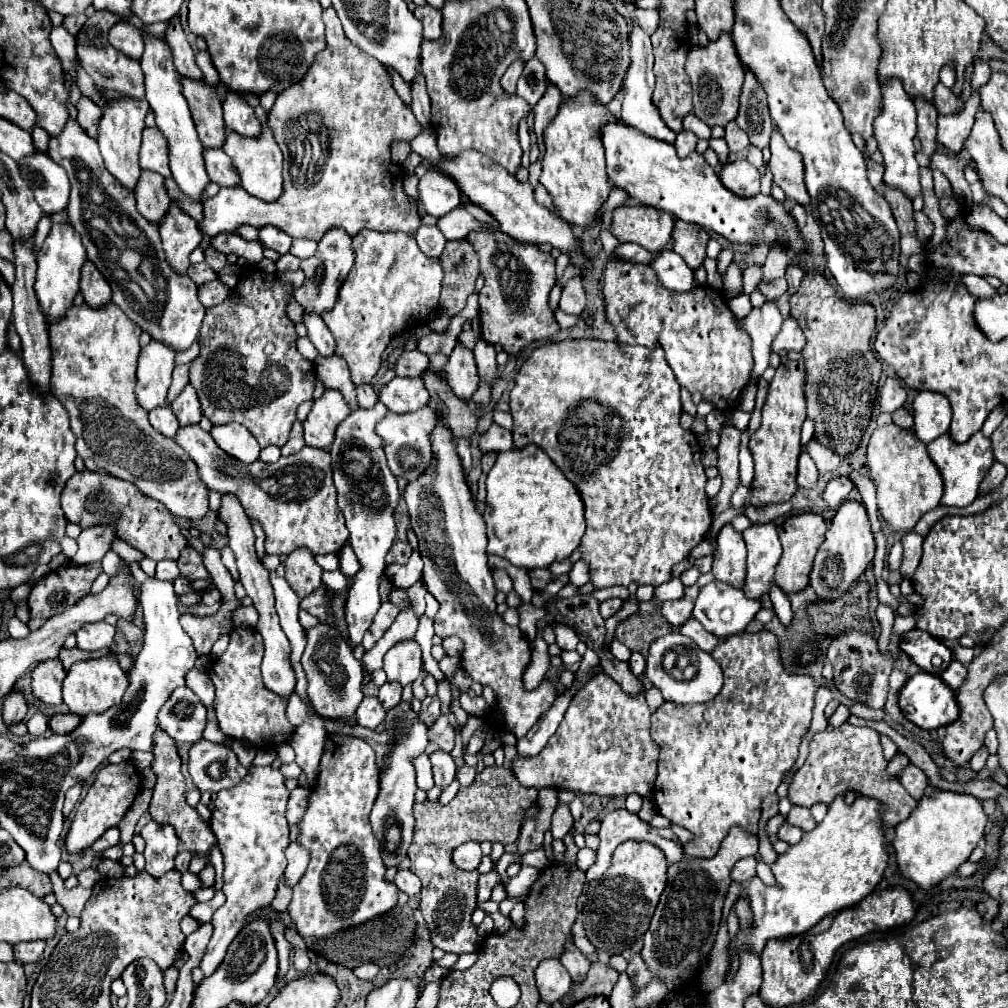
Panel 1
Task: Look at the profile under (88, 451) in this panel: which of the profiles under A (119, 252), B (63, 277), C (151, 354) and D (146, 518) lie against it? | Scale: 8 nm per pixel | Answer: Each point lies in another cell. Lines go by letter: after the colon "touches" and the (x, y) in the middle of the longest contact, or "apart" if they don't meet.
A: touches (126, 315)
B: touches (60, 318)
C: touches (136, 381)
D: touches (138, 490)

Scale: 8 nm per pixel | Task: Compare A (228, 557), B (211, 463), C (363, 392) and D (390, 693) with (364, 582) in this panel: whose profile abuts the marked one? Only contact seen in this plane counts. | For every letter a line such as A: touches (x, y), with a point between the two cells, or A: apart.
A: apart
B: touches (336, 495)
C: touches (370, 407)
D: apart

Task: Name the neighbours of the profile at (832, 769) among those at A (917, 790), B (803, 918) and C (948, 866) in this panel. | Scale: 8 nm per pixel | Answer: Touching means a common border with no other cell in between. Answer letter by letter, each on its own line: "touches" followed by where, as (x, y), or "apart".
A: touches (906, 789)
B: touches (879, 806)
C: touches (907, 816)

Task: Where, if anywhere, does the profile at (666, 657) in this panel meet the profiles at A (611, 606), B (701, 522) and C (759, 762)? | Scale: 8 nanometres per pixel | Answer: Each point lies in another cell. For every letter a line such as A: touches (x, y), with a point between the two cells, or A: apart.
A: apart
B: apart
C: touches (711, 698)

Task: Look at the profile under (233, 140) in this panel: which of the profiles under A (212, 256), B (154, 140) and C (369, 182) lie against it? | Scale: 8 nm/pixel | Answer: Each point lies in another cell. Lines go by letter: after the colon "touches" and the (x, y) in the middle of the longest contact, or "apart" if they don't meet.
A: apart
B: apart
C: touches (281, 168)

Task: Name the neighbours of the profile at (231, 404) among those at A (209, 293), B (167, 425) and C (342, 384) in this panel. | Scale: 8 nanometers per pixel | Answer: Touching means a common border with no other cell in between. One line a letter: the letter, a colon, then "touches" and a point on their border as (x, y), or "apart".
A: touches (220, 302)
B: apart
C: touches (313, 369)

